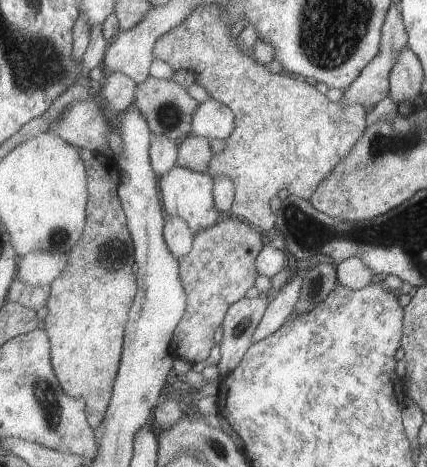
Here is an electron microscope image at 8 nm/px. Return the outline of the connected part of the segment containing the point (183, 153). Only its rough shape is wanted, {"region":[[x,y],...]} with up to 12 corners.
{"region":[[208,138],[180,141],[175,166],[210,174],[213,158]]}

